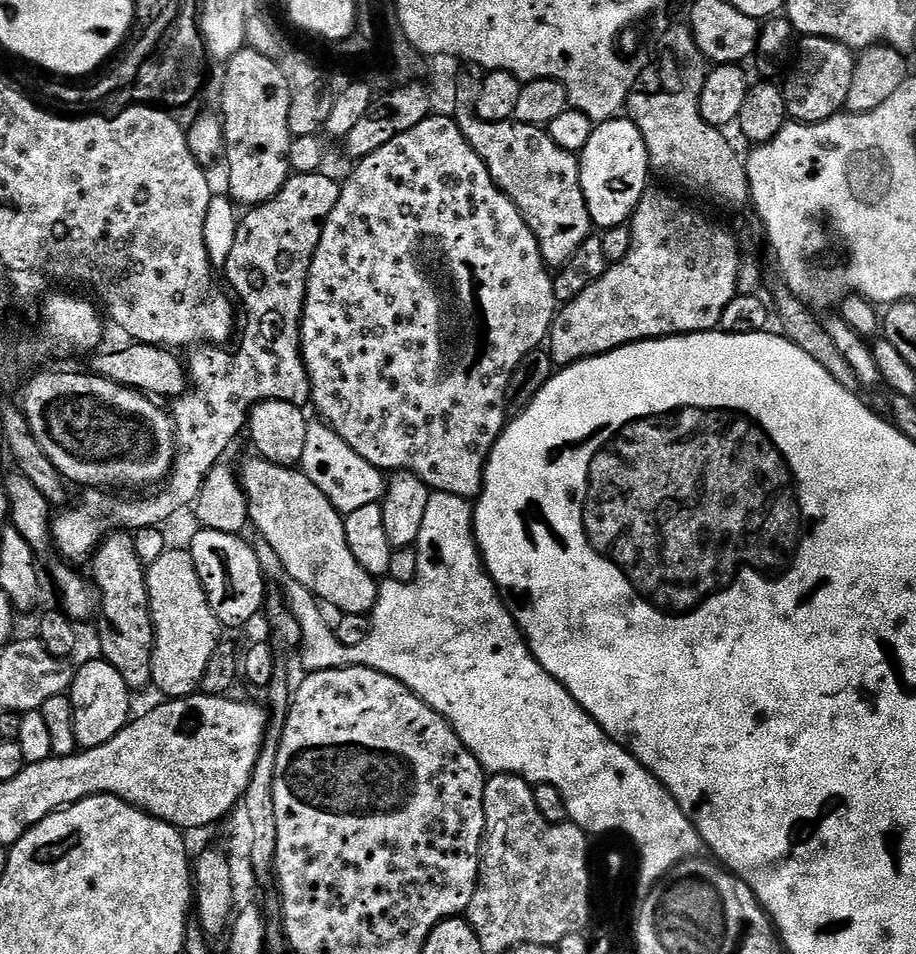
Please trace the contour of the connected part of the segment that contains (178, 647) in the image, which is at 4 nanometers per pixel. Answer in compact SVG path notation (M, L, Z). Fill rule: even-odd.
M176 546L158 558L158 562L147 565L148 605L152 611L152 684L164 698L183 698L193 695L202 682L202 674L206 674L206 662L210 662L210 654L222 642L222 626L214 614L208 601L206 590L198 578L198 570L194 566L191 551L184 552Z

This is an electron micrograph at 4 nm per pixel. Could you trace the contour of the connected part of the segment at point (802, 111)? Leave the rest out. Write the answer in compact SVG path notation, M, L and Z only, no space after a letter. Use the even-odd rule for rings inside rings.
M805 36L799 42L796 69L789 74L788 81L782 84L785 108L795 123L817 124L829 120L845 107L858 56L853 49L830 38Z

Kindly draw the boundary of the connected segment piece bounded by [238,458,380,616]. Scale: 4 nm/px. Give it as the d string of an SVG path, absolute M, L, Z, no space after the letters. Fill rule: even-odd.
M255 458L248 460L241 468L238 468L240 484L248 499L248 518L251 527L260 531L259 539L270 546L270 550L278 561L279 567L284 568L285 577L288 580L297 580L306 590L310 590L317 601L325 605L333 604L337 613L349 616L358 614L368 616L380 593L380 584L377 577L371 576L362 566L358 566L358 558L350 554L350 546L346 542L346 530L344 529L344 516L332 505L330 498L306 478L303 470L295 467L287 468L281 464L271 464L269 460Z

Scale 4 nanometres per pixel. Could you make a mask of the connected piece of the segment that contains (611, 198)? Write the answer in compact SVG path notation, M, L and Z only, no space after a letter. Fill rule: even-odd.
M613 118L597 123L590 134L590 142L586 142L578 159L582 190L593 225L600 230L627 225L640 199L650 188L648 151L638 126L627 118Z

